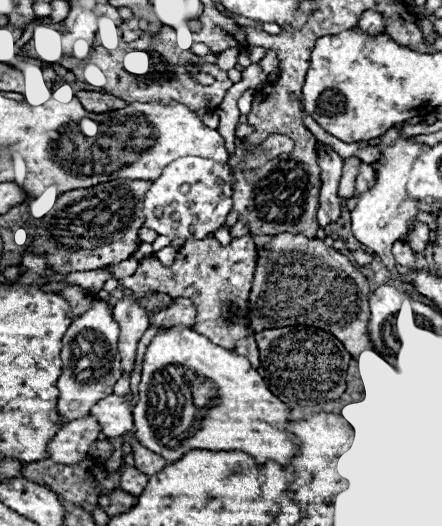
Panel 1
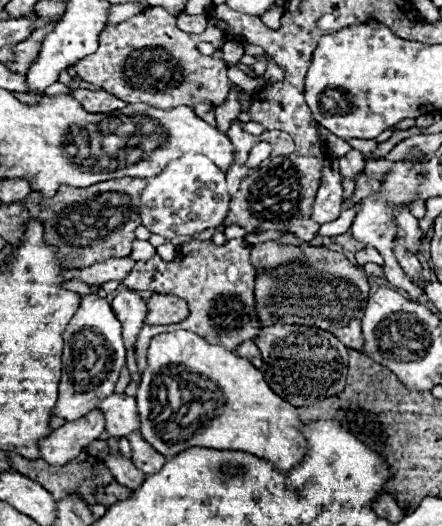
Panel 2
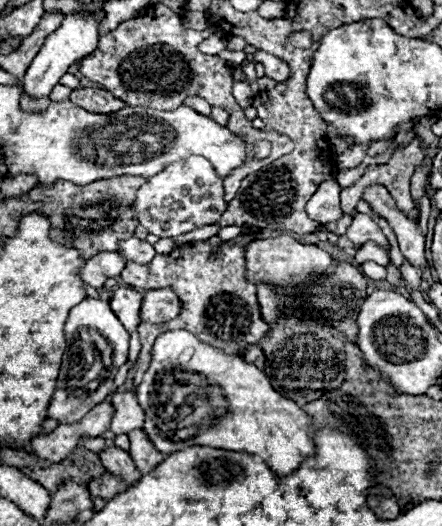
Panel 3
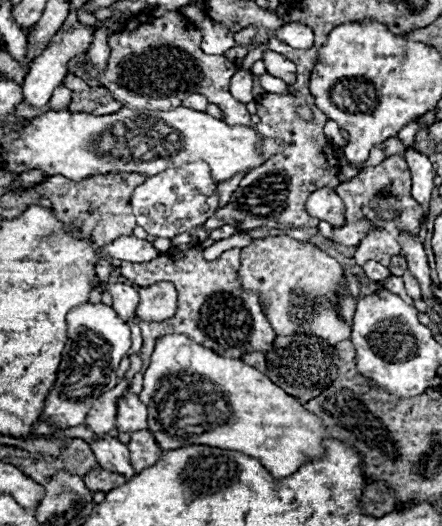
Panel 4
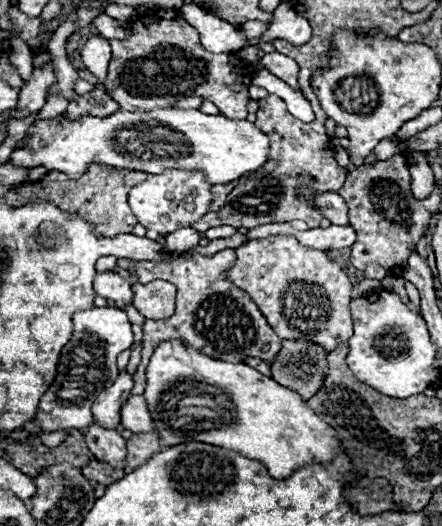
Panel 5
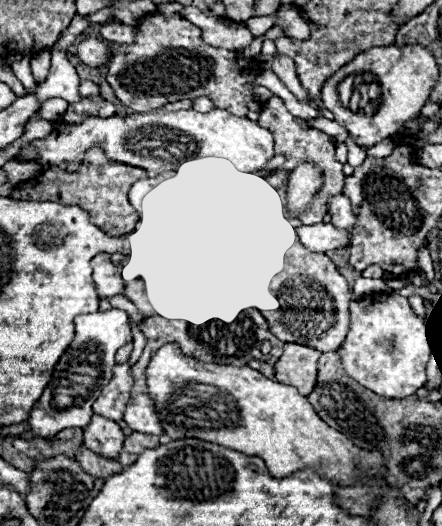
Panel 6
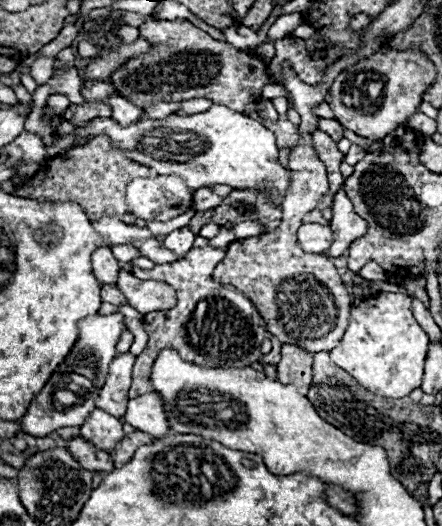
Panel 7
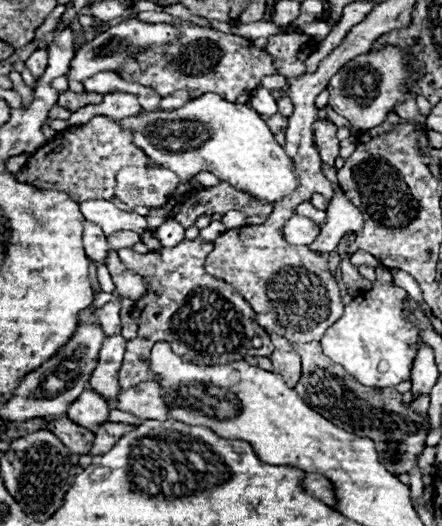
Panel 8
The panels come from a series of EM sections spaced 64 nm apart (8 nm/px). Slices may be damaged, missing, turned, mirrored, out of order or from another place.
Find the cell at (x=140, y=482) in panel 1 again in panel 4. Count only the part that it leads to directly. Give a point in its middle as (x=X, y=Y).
(x=109, y=451)

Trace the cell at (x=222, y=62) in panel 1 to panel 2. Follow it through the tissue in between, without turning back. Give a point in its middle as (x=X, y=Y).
(x=233, y=51)

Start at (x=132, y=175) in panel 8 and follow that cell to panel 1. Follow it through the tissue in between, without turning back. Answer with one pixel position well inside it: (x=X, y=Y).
(x=191, y=200)

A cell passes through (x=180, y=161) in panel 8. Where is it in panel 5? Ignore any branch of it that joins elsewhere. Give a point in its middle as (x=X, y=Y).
(x=223, y=149)

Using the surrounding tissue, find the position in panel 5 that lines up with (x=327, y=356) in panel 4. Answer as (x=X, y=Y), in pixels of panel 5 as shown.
(x=327, y=356)

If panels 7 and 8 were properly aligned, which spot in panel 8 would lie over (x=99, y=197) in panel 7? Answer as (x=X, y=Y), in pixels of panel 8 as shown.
(x=93, y=185)

